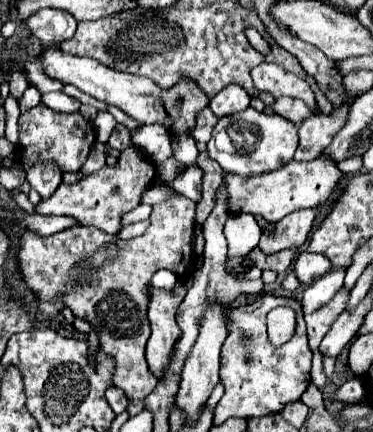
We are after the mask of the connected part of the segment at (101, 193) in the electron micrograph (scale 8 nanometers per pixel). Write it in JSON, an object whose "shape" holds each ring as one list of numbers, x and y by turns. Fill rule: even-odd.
{"shape":[[130,145,126,151,122,151,118,165,104,165,100,171,90,173,82,181,74,185,62,183,54,195,48,199,42,199,34,213,40,215,68,215,74,217,80,225,92,225,108,233,116,233,120,227,120,219,124,213,140,205,140,195,150,187,152,179,156,175,154,165,150,163,148,155,140,153,134,145]]}

